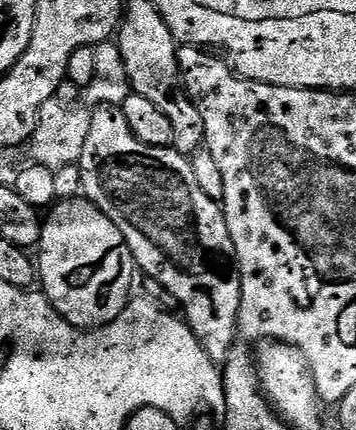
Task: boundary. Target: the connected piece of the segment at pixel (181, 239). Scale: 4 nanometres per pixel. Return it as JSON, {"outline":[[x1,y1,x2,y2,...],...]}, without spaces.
{"outline":[[101,106,96,110,98,112,94,111,89,117,87,140,83,142,83,154,79,161,84,199,94,204,121,231,132,263,134,260,155,283,165,287,167,295,174,296,185,307,183,319,209,360,224,361,234,347,233,339,239,336,237,302,241,290,231,263,229,231,222,205,197,191,186,177,185,181,175,169,168,168,157,157,160,155,140,144,126,126,124,118,112,107]]}

